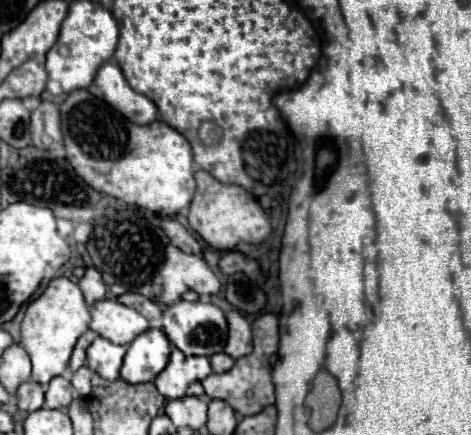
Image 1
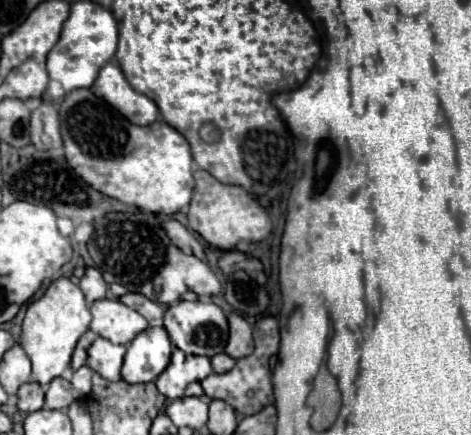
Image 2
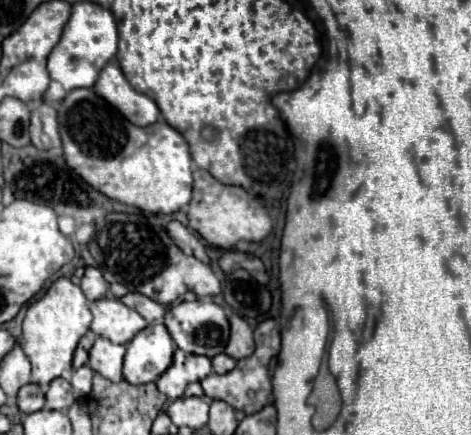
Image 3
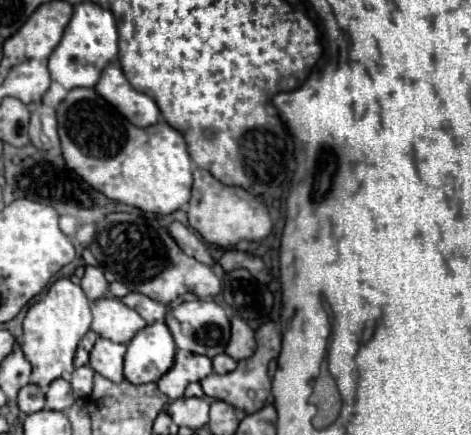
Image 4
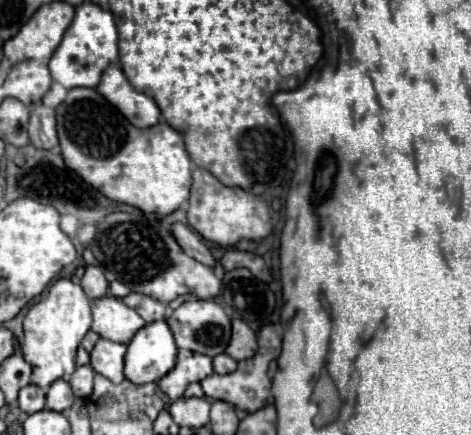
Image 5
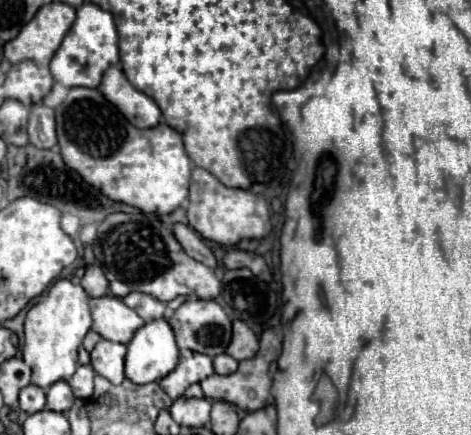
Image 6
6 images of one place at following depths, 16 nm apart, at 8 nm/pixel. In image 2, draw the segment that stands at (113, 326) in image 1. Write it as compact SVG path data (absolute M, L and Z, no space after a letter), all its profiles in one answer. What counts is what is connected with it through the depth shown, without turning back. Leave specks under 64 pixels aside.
M118 298L96 300L90 304L90 312L90 330L114 344L128 344L138 332L148 328L146 318L140 316L134 308L120 304Z

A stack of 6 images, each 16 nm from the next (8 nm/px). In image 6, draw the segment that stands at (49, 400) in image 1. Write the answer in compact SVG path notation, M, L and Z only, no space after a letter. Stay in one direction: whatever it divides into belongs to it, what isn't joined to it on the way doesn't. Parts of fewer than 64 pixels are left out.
M60 380L60 382L56 382L56 384L46 392L46 410L66 412L68 408L72 408L74 400L76 400L76 398L74 398L68 382Z

